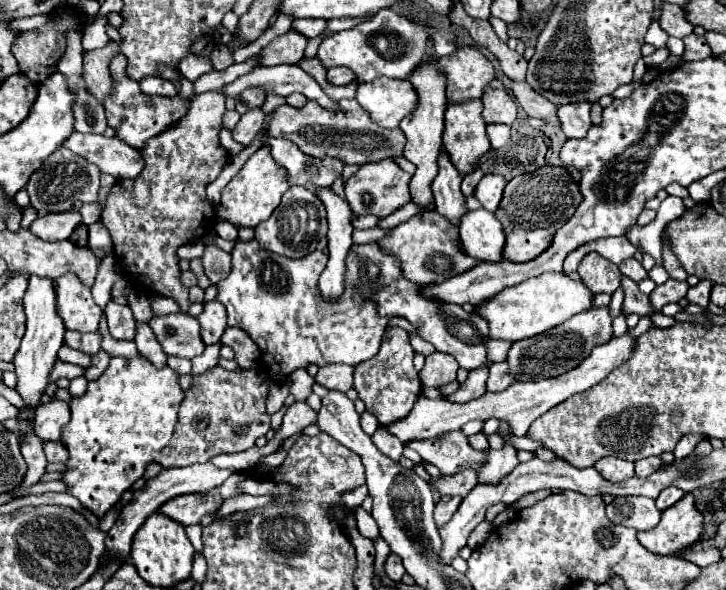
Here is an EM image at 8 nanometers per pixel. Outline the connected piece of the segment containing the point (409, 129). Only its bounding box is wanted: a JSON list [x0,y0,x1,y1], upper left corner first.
[400,60,446,216]

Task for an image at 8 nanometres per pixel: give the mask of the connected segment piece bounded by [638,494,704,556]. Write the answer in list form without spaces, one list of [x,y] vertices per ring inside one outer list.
[[[686,494],[672,508],[662,512],[656,528],[638,532],[638,542],[658,556],[678,556],[686,546],[698,542],[702,534],[702,514],[694,510],[692,494]]]

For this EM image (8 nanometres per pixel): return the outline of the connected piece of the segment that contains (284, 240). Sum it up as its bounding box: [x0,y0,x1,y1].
[254,186,328,258]

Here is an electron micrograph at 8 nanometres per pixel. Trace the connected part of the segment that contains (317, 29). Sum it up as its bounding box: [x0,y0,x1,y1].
[292,18,326,38]

